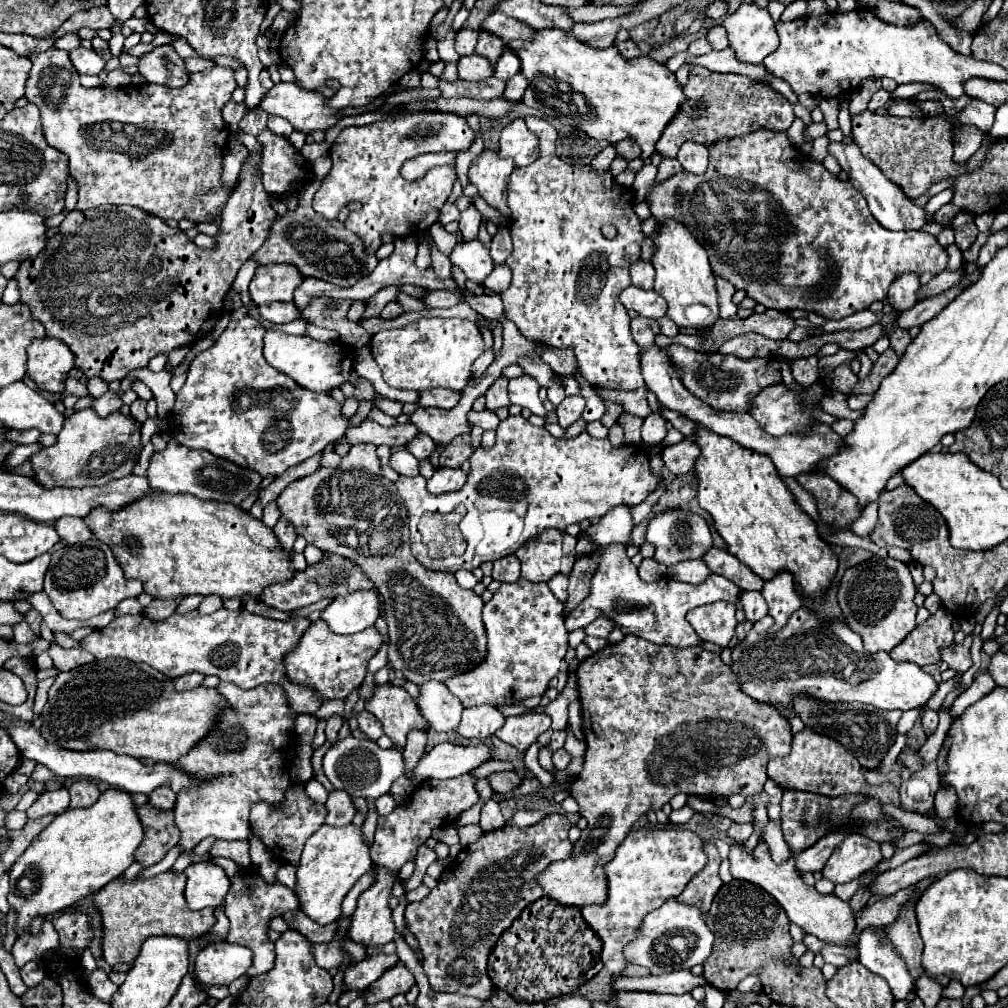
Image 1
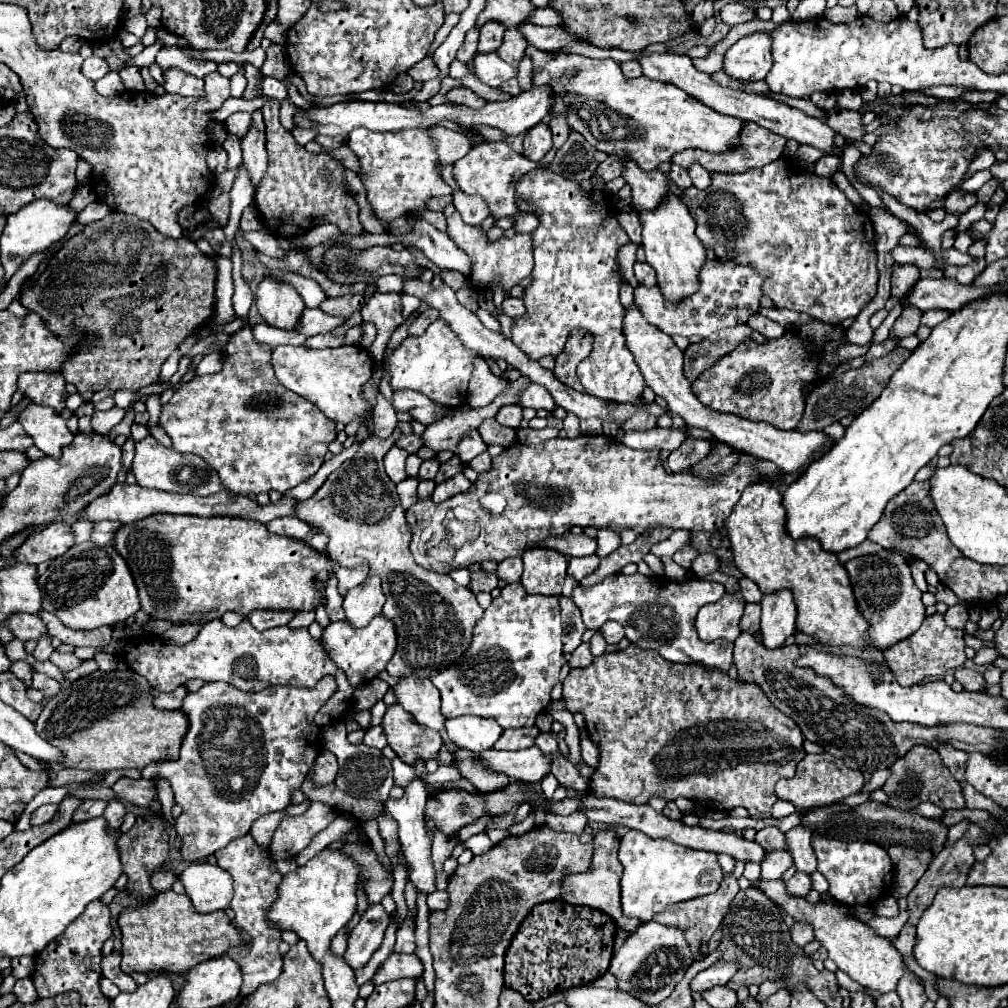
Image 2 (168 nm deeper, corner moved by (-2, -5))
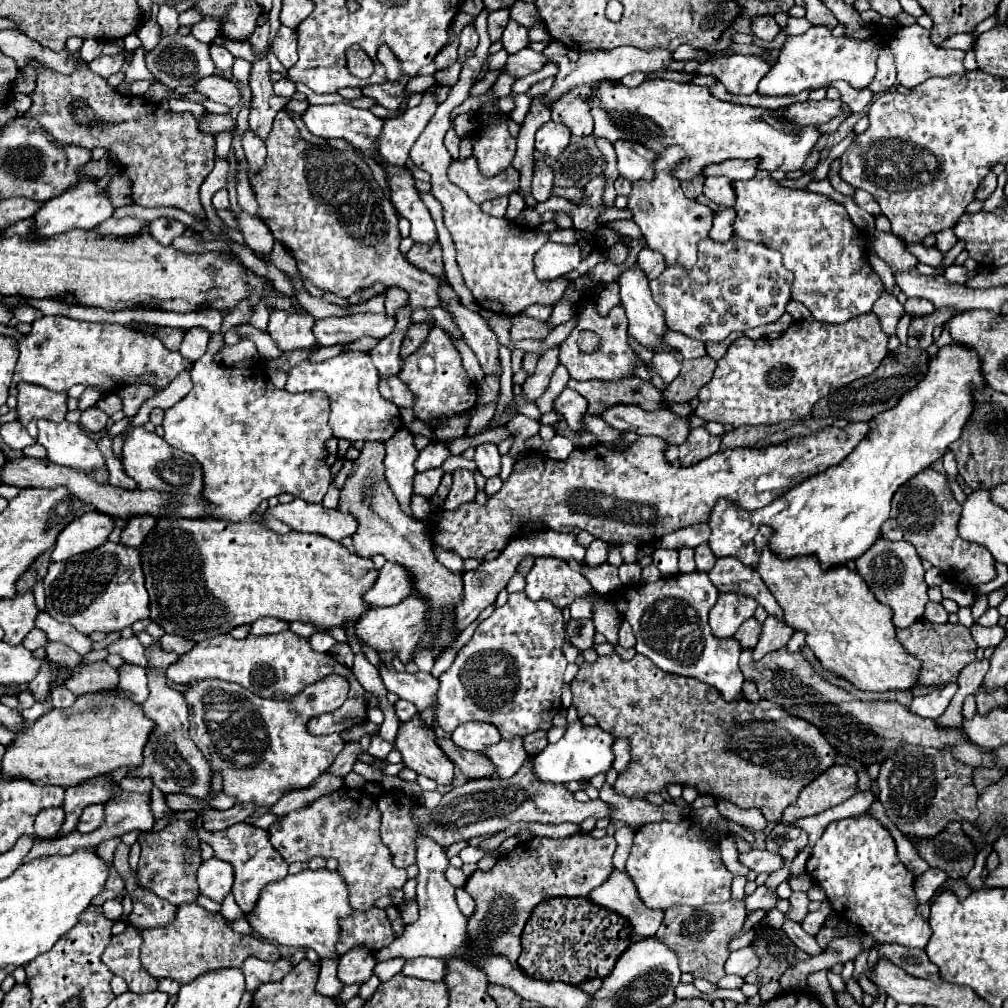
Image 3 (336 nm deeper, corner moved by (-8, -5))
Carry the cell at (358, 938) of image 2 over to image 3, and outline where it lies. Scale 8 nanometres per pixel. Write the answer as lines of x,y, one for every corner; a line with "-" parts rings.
360,946
360,948
350,950
348,954
340,956
338,980
344,986
366,982
372,976
374,966
376,966
376,962
372,962
372,954
368,954
368,950
364,950
364,946

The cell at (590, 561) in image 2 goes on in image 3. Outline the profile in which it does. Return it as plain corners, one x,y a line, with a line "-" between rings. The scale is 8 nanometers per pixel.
608,562
598,566
598,568
590,568
590,566
584,566
582,568
582,574
588,578
588,582
592,582
592,588
596,592
602,592
602,594
612,594
616,590
622,588
622,582
618,578
618,568
610,566

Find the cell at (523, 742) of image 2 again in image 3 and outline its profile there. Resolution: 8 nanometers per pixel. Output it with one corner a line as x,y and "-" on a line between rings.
522,738
500,740
496,746
490,746
484,754
494,764
494,768
496,768
494,774
498,778
512,778
524,764
524,760
528,758
528,754
524,754

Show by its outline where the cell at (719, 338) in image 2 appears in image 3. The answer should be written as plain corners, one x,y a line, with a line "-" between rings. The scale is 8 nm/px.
708,356
698,358
698,360
684,360
680,376
666,386
662,394
662,402
666,406
678,404
678,402
690,402
698,390
712,380
716,362

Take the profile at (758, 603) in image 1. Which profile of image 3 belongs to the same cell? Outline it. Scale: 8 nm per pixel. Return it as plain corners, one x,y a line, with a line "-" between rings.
750,618
748,622
744,622
736,634
734,634
734,640
738,640
740,644
740,650
752,650
760,638
760,632
762,632
762,624
756,622
754,618

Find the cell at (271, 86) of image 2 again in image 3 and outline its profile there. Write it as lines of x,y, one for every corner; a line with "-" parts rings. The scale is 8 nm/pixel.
282,78
280,82
274,84
274,94
280,94
280,96
284,96
284,98
292,98
294,92
296,92
296,86
294,86
294,82
290,82
288,78

